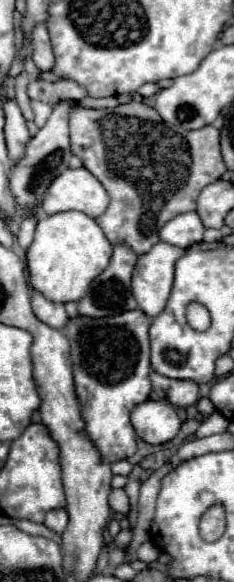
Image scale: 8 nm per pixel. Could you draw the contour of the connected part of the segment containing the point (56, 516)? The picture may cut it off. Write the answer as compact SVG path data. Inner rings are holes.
M60 508L60 510L48 512L44 524L46 524L48 530L52 530L52 532L56 532L56 534L62 534L64 528L66 528L66 524L68 524L68 514L66 514L66 510Z

